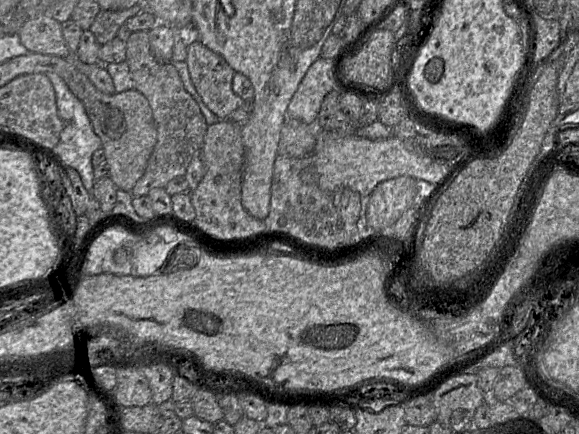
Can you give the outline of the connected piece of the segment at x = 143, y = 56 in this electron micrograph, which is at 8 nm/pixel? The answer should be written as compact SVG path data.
M131 32L126 41L126 63L134 89L148 100L157 129L157 141L142 177L131 190L133 197L147 196L154 188L165 188L169 181L185 176L187 168L203 146L208 125L194 98L184 88L173 61L160 62L150 48L149 32Z

